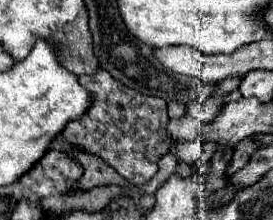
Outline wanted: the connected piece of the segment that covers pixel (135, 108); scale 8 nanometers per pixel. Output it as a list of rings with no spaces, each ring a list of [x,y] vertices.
[[[99,69],[93,77],[81,75],[79,83],[93,95],[93,103],[81,119],[71,121],[71,139],[77,139],[77,145],[85,145],[85,151],[101,155],[129,183],[147,183],[157,173],[157,161],[173,143],[167,133],[167,103],[125,87],[105,69]]]

